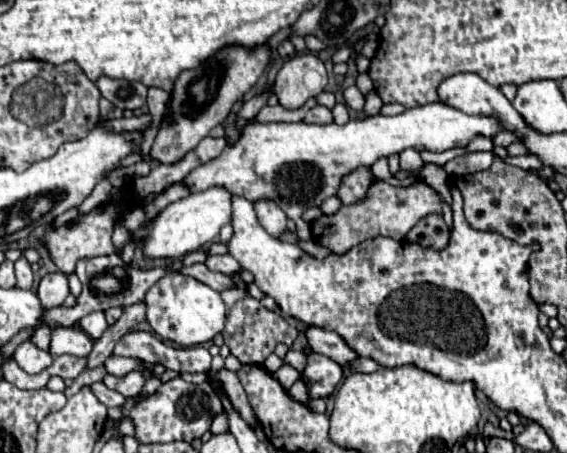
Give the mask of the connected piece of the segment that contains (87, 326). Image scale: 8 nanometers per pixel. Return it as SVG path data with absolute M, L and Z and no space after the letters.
M91 312L91 314L87 314L79 324L83 326L85 332L89 332L89 334L97 340L97 338L105 332L105 328L107 328L105 312Z

